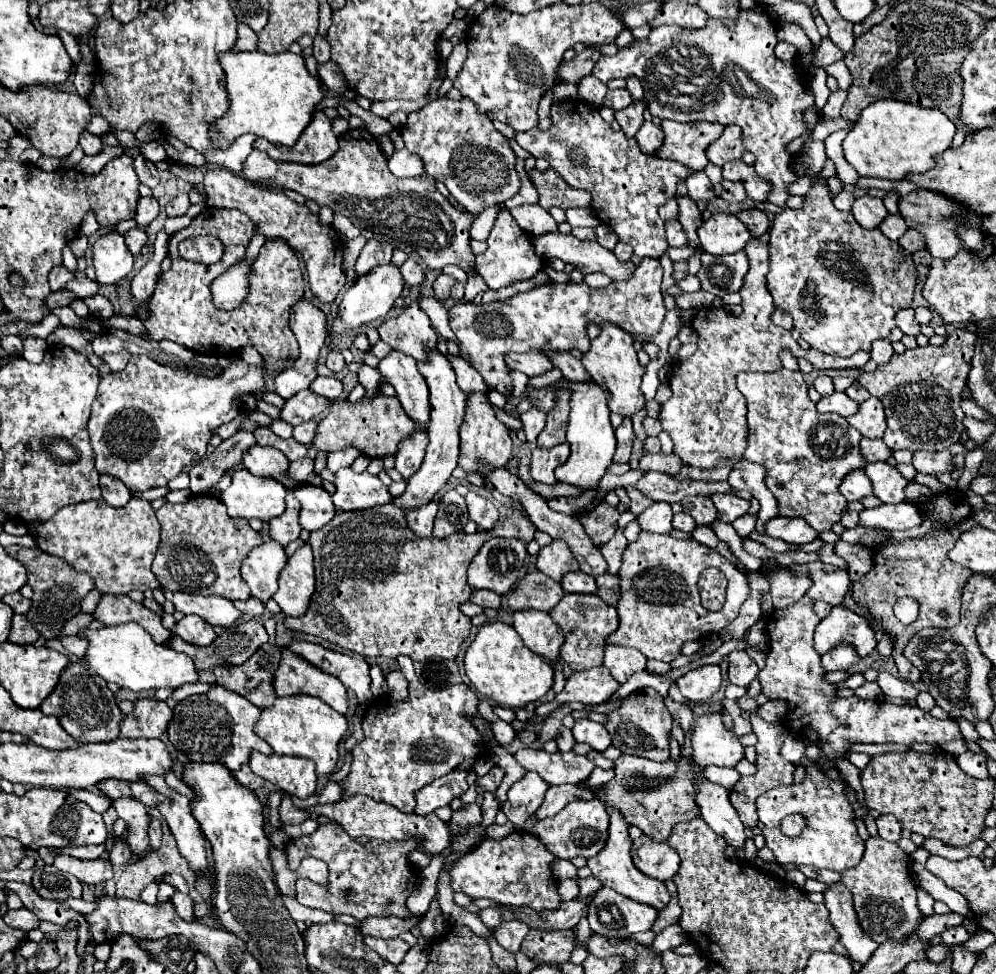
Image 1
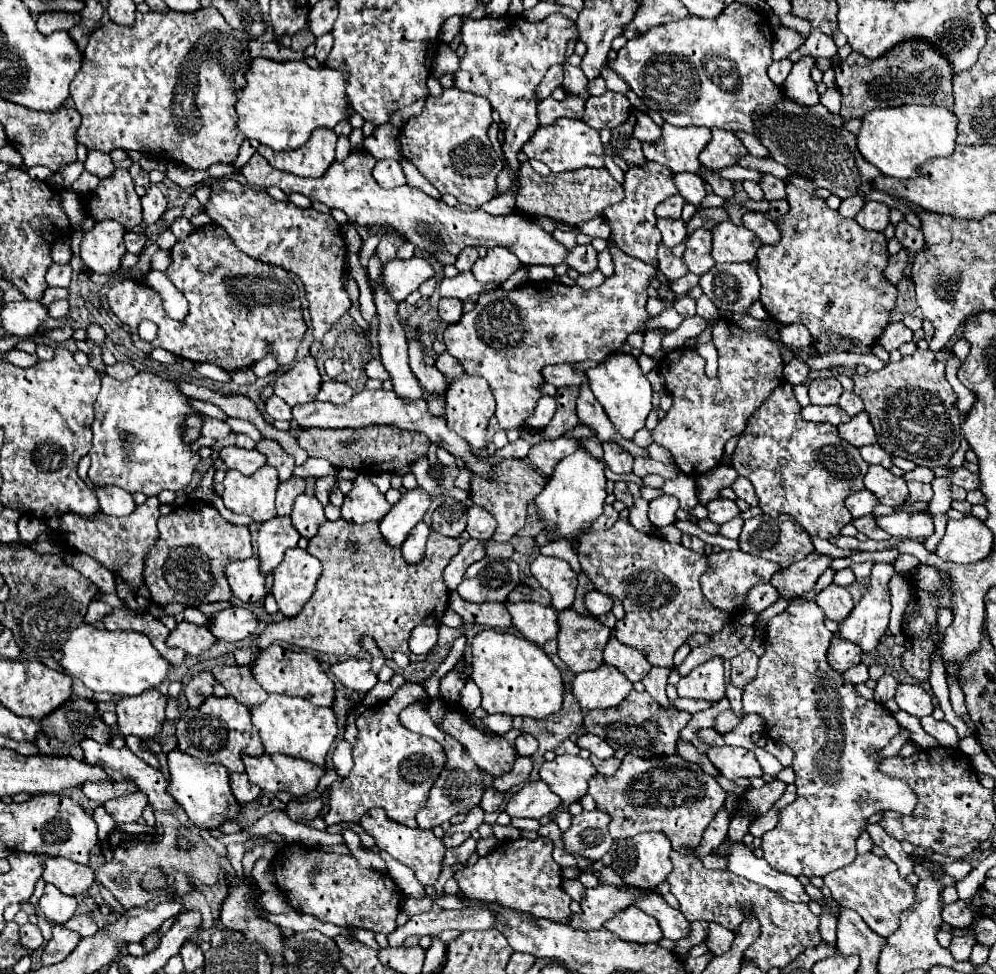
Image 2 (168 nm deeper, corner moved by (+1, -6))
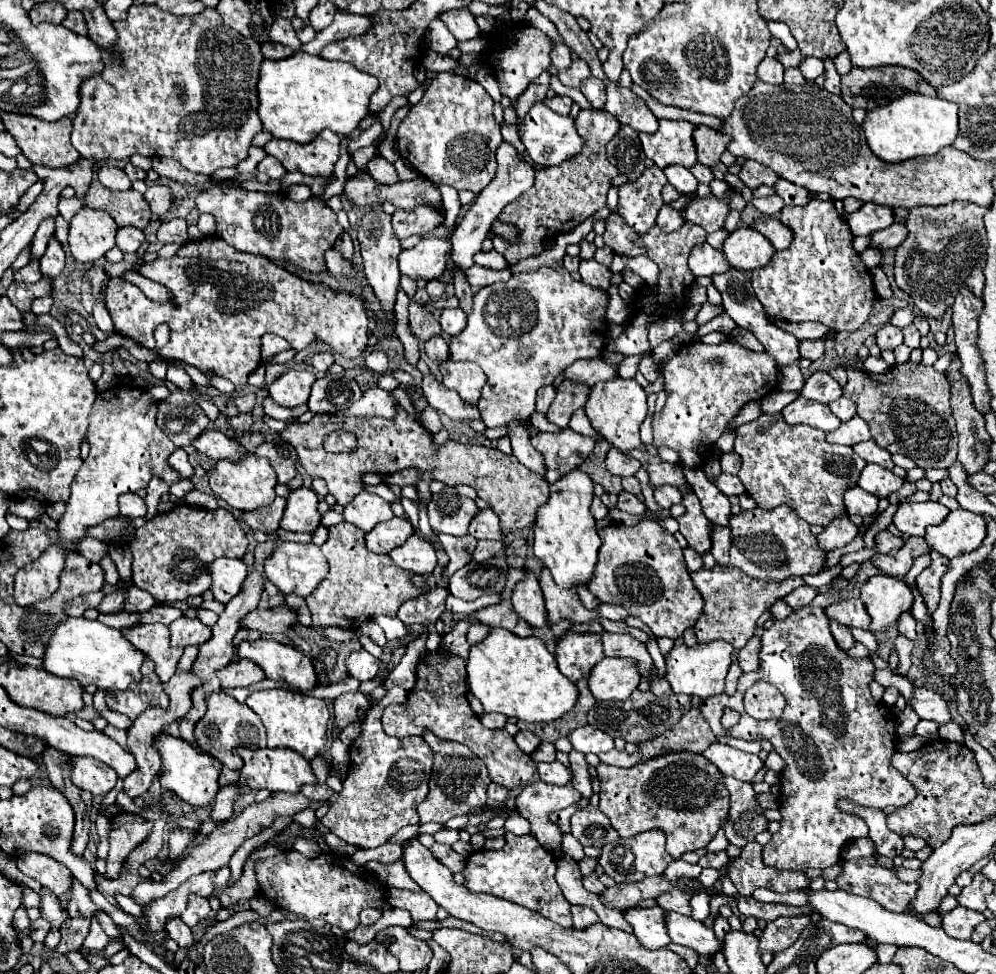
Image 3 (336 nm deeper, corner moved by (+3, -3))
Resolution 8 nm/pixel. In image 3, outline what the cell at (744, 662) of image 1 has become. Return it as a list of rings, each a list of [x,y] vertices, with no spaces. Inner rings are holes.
[[[754,636],[748,640],[748,644],[738,652],[738,664],[742,672],[754,672],[760,668],[760,640]]]

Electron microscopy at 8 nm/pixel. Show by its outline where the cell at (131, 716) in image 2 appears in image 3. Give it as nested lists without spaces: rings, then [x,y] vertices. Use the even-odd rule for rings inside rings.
[[[150,658],[144,660],[140,672],[142,672],[142,678],[130,684],[128,690],[106,692],[108,708],[126,714],[130,720],[136,720],[150,706],[160,706],[160,708],[168,706],[168,696],[162,690],[162,682],[154,672],[154,662]]]

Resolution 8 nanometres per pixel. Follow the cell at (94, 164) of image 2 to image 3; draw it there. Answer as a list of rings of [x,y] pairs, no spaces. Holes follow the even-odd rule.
[[[100,166],[96,176],[110,190],[130,190],[132,188],[132,182],[126,176],[126,172],[116,166]]]

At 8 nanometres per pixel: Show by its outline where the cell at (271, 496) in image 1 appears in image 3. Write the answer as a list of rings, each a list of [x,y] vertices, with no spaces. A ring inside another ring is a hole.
[[[254,452],[242,456],[238,462],[234,460],[218,460],[208,476],[208,484],[214,496],[222,498],[226,504],[230,504],[236,510],[254,510],[260,506],[268,506],[270,502],[274,502],[276,492],[274,486],[276,482],[276,472],[272,470],[270,462],[266,462],[266,458],[258,458]]]

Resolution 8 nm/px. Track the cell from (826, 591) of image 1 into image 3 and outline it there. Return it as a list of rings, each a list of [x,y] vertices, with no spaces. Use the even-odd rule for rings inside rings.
[[[860,598],[856,600],[842,600],[838,604],[832,604],[826,608],[826,614],[830,620],[838,620],[846,626],[868,630],[870,626],[870,616],[866,614],[864,602]]]

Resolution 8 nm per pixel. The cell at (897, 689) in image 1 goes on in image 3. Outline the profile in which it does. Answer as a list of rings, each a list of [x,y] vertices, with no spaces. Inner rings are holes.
[[[916,688],[914,690],[914,698],[912,698],[912,706],[914,712],[922,718],[922,720],[932,720],[938,726],[944,726],[948,722],[952,722],[952,714],[948,710],[946,700],[926,688]]]

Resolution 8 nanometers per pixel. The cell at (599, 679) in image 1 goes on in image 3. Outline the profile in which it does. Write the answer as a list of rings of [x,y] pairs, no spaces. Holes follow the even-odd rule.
[[[604,658],[588,676],[596,700],[626,700],[640,684],[638,662],[632,658]]]

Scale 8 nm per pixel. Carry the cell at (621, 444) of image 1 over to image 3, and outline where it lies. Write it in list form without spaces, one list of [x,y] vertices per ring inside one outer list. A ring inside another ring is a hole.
[[[610,448],[608,456],[606,456],[606,468],[610,474],[616,474],[616,476],[634,476],[638,470],[640,470],[640,462],[634,460],[632,456],[628,454],[622,454],[614,448]]]

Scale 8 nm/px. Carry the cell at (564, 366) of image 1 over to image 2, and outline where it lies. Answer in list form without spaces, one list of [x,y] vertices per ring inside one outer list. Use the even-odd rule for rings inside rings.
[[[588,383],[580,385],[580,395],[578,395],[578,403],[576,403],[576,413],[582,425],[588,425],[590,429],[596,431],[600,441],[616,441],[620,443],[624,449],[628,449],[632,455],[648,455],[646,449],[634,445],[632,441],[620,437],[616,433],[616,427],[612,425],[612,421],[608,419],[608,415],[604,413],[602,405],[596,401],[592,389]]]

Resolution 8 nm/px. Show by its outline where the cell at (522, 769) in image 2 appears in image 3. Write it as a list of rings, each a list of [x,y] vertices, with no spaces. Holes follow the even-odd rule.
[[[542,742],[538,746],[538,750],[532,754],[532,760],[534,762],[550,762],[550,760],[556,760],[556,748],[554,748],[554,744]]]

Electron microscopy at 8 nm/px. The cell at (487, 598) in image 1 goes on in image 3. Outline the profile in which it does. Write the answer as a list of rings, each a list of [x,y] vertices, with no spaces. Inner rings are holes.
[[[504,600],[500,604],[494,604],[494,606],[486,606],[478,612],[474,612],[472,618],[488,624],[490,628],[506,628],[516,636],[532,636],[530,624],[514,612],[514,608],[508,600]]]

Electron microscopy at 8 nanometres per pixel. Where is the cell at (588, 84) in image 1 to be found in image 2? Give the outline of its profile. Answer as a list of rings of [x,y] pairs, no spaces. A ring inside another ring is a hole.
[[[564,65],[564,89],[580,99],[588,99],[590,93],[588,93],[588,77],[582,73],[580,67],[574,67],[574,65]]]

